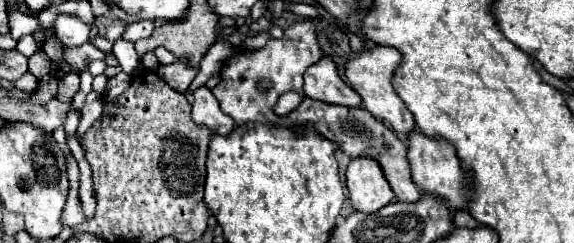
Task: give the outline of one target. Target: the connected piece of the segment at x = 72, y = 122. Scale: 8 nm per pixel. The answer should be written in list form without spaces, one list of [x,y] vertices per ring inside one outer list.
[[[71,106],[67,120],[64,124],[67,139],[70,135],[77,131],[79,125],[79,116],[79,112],[73,106]]]

